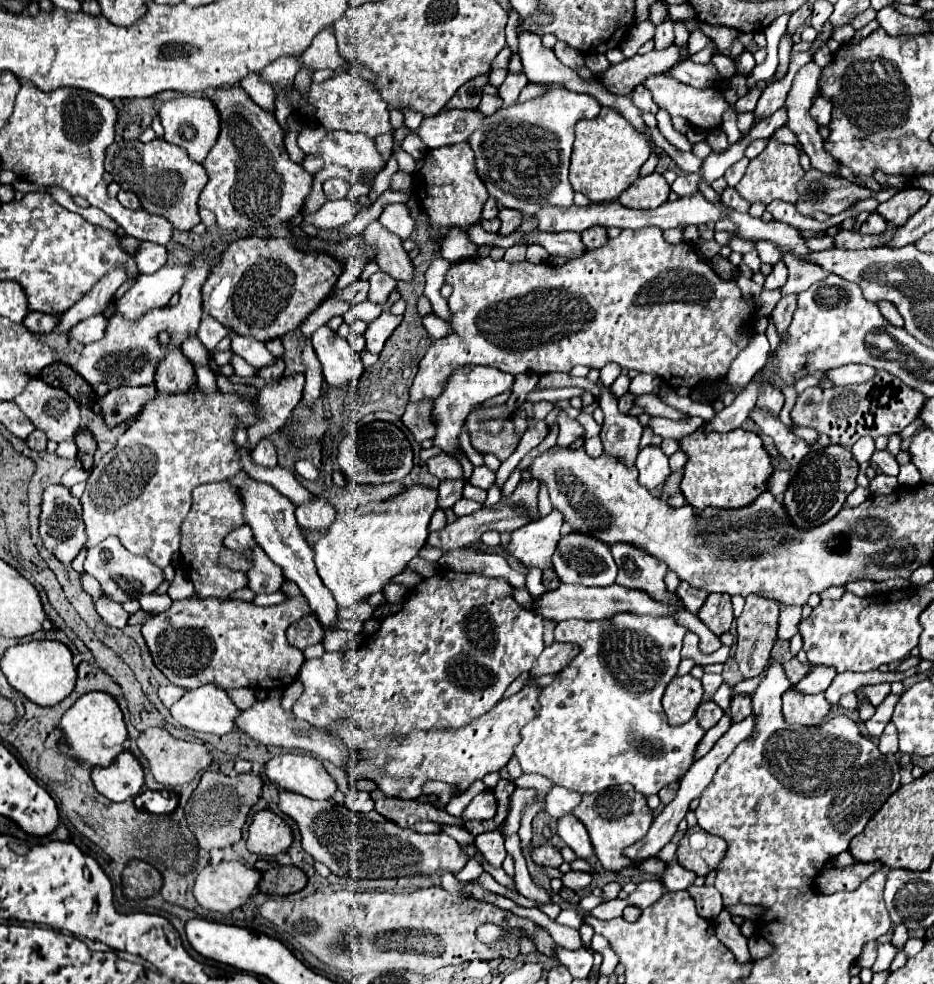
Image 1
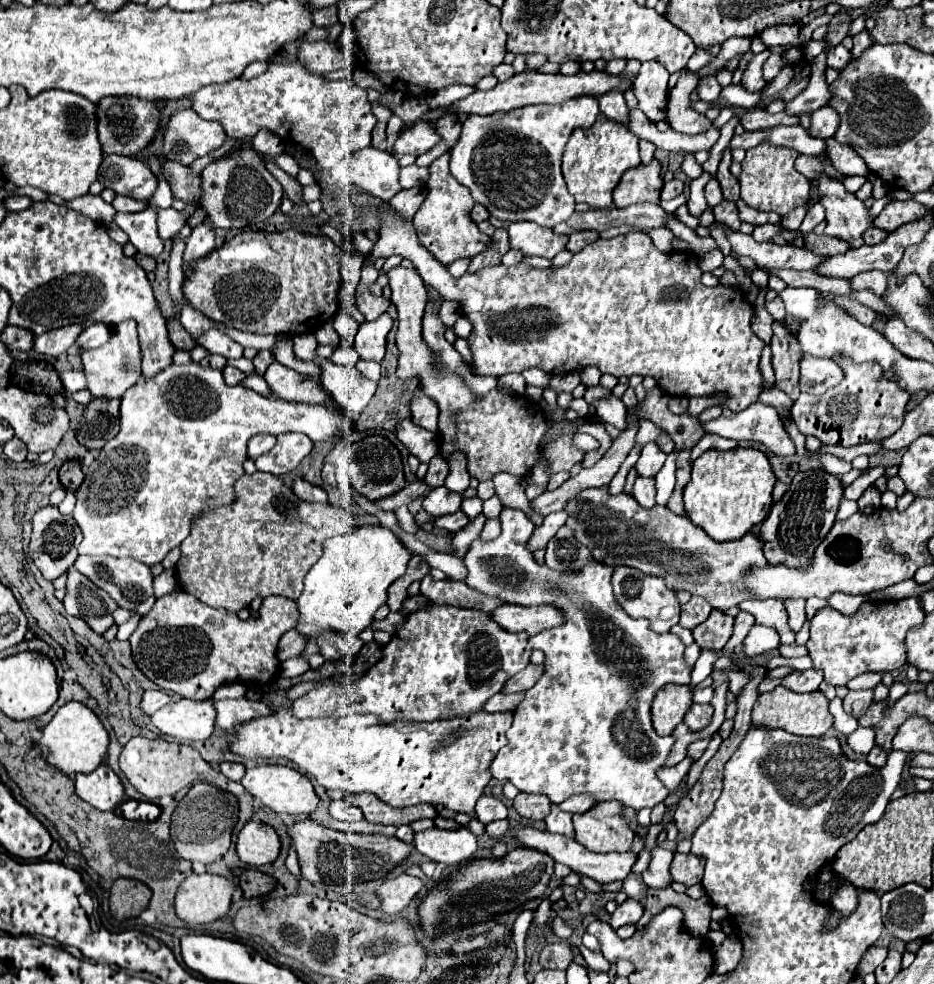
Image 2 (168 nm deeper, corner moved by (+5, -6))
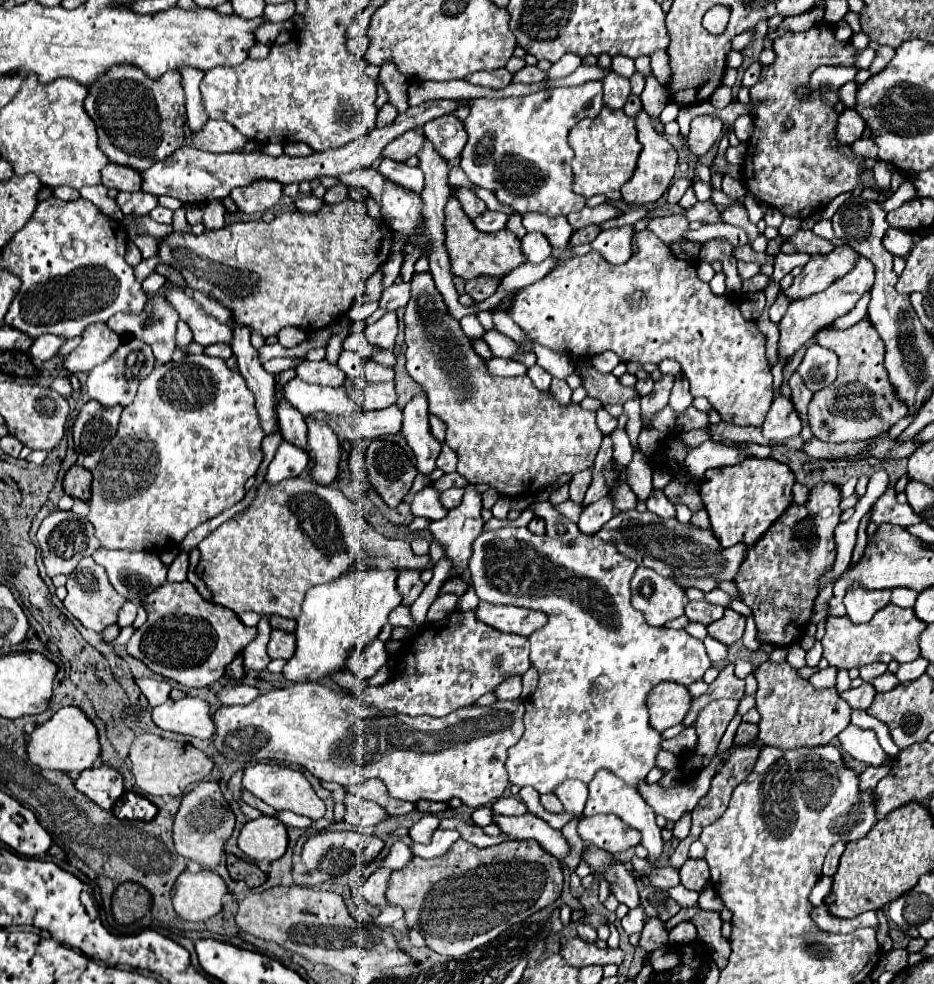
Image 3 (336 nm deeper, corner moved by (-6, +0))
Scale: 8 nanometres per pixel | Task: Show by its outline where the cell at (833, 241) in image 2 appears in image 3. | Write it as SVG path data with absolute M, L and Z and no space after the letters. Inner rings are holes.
M803 229L797 231L795 235L791 235L787 241L791 241L799 253L809 253L809 255L825 255L835 249L835 245L831 241L821 239L813 231L803 231Z

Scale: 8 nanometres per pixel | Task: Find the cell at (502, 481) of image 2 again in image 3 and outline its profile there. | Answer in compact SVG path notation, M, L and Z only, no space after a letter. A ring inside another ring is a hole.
M567 501L567 503L561 503L561 505L559 505L559 513L565 515L565 517L569 517L573 523L577 523L581 511L583 511L581 505L577 505L577 503L573 503L573 501Z

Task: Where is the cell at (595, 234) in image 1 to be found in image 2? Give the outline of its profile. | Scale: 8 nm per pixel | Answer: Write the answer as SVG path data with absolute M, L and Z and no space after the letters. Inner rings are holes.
M594 231L574 233L574 235L570 235L570 241L568 241L566 249L568 249L570 253L578 253L578 251L582 251L586 245L590 245L590 243L594 243L594 241L598 241L598 239L600 239L600 235L594 233Z

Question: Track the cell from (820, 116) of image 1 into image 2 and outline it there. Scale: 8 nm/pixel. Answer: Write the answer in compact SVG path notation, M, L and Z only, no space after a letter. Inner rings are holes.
M822 107L822 109L818 109L818 111L814 111L814 113L810 115L808 133L810 133L812 137L828 139L828 137L834 135L838 123L840 123L838 113L836 113L832 107Z

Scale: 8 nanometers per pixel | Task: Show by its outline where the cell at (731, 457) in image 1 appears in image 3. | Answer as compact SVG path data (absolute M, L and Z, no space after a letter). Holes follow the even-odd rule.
M749 457L733 467L709 469L699 493L709 513L713 535L719 539L721 547L731 547L735 543L745 543L747 547L755 545L793 503L793 483L795 475L791 469L775 459Z

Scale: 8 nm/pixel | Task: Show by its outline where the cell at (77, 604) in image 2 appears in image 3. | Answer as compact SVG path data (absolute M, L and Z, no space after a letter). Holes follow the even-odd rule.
M85 557L85 559L79 561L77 569L67 577L67 585L65 585L65 587L67 587L67 597L63 599L65 609L67 609L75 619L79 619L83 627L93 629L93 631L97 631L97 633L101 633L107 625L117 623L117 613L119 613L119 609L123 607L123 603L127 601L125 597L121 597L121 595L113 589L113 585L111 585L109 579L107 579L105 569L103 569L101 565L97 565L97 563L93 561L93 557Z

